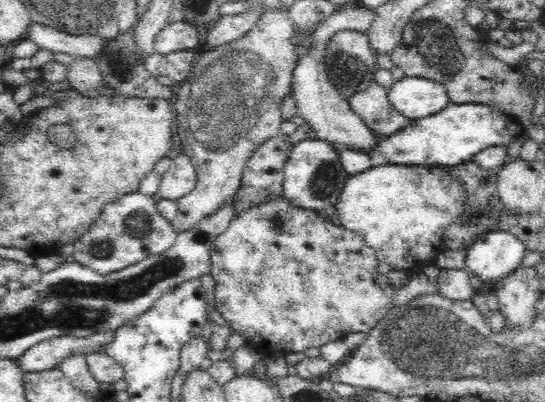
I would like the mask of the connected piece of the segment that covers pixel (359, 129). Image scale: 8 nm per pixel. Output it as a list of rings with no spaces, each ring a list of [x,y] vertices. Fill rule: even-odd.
[[[325,44],[313,47],[310,51],[300,50],[294,73],[292,74],[292,94],[295,99],[298,114],[310,124],[316,132],[317,138],[331,142],[337,148],[346,148],[372,156],[376,161],[377,153],[374,149],[379,145],[382,136],[374,133],[361,117],[350,107],[338,90],[332,86],[325,70]]]

